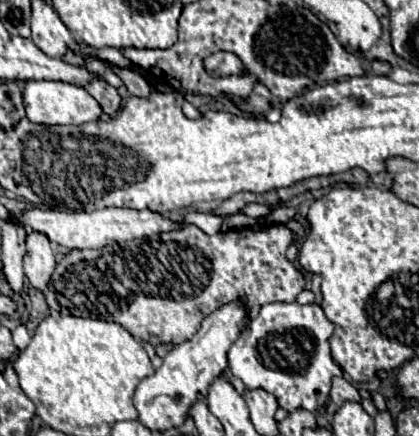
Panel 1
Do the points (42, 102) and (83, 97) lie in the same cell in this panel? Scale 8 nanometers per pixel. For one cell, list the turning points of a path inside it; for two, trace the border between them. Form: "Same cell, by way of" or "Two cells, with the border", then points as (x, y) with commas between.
Same cell, by way of (71, 95)

